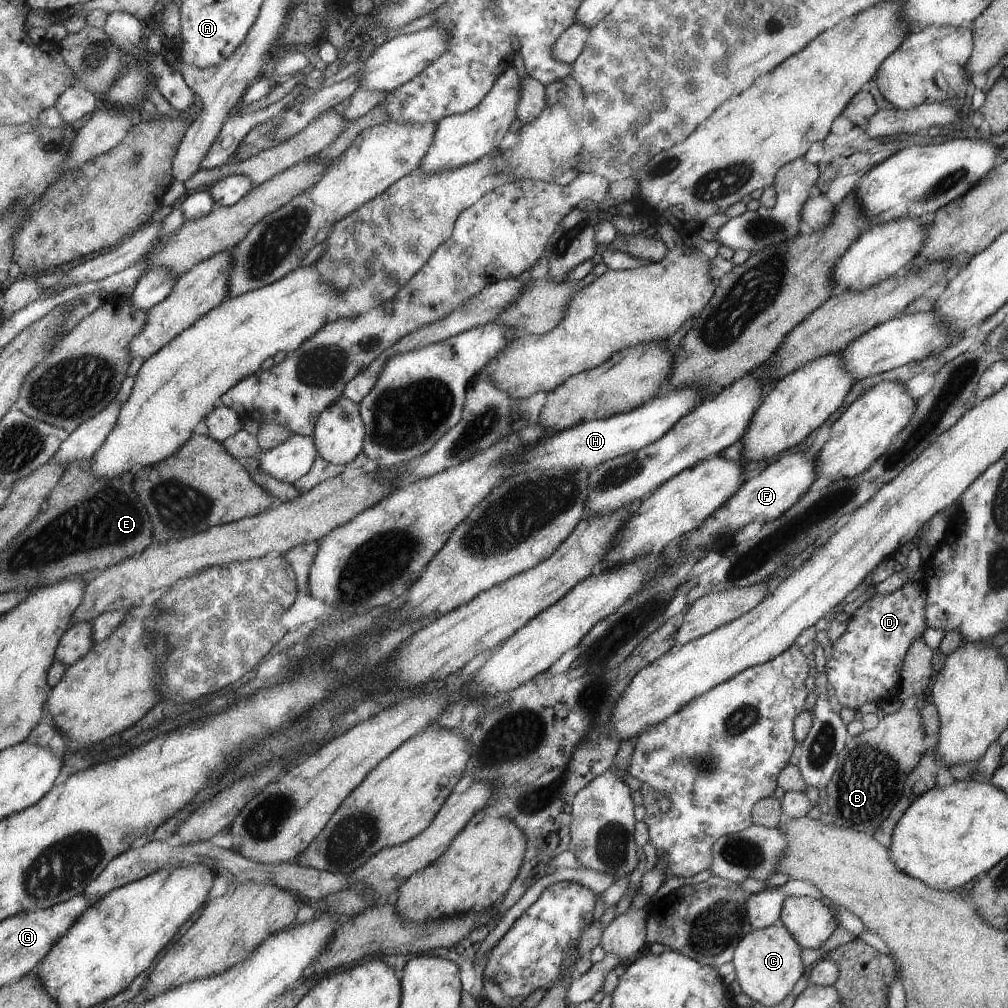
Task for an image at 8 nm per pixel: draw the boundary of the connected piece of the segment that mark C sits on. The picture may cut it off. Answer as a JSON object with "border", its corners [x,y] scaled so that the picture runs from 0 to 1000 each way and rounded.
{"border":[[[773,914],[761,921],[744,924],[733,935],[725,952],[729,960],[728,970],[733,973],[736,985],[755,998],[769,998],[784,985],[797,967],[796,952],[793,952],[792,937]]]}

